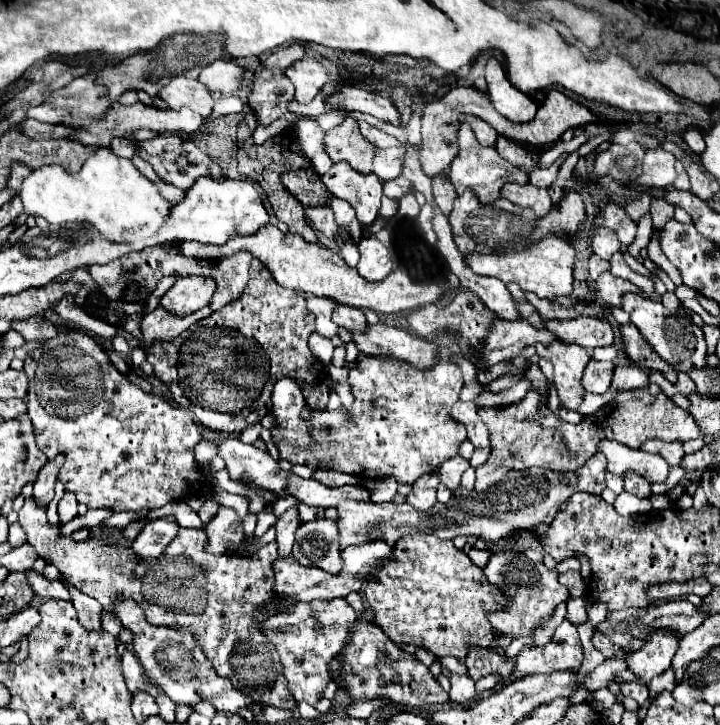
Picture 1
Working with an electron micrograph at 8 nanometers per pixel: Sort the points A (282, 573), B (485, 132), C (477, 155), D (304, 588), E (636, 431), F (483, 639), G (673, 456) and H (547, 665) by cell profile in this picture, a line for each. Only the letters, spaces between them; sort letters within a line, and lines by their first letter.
A D
B
C
E
F
G
H

